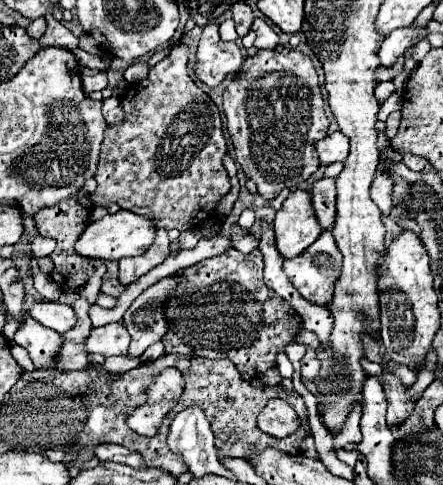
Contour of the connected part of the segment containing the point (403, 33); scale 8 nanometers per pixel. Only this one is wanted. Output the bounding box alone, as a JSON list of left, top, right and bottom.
[380,26,426,68]

